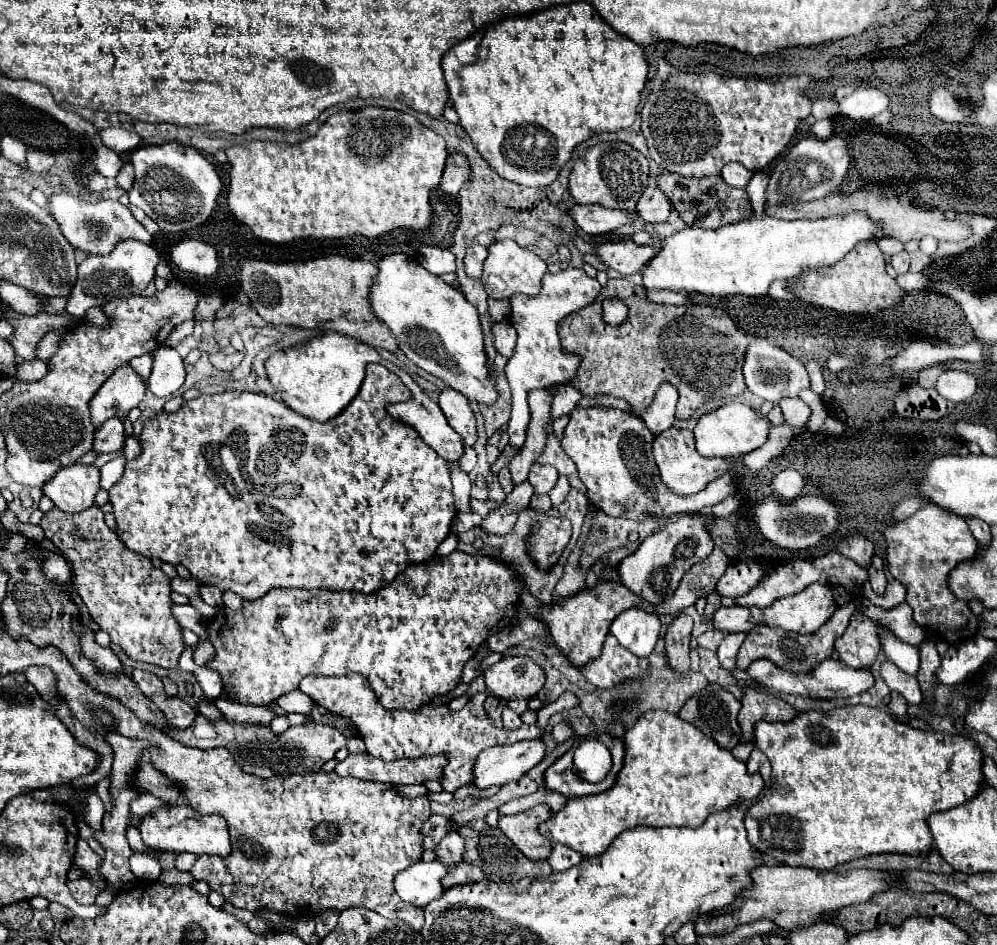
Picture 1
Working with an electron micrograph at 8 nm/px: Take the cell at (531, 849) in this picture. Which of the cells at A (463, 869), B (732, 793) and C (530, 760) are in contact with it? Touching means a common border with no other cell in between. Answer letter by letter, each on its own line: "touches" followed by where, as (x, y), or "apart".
A: apart
B: touches (540, 833)
C: apart

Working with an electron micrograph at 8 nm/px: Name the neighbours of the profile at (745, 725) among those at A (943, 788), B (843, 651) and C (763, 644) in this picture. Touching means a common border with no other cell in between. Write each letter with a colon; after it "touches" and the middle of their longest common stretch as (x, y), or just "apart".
A: touches (770, 721)
B: apart
C: apart

